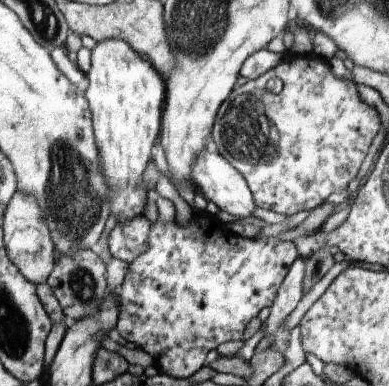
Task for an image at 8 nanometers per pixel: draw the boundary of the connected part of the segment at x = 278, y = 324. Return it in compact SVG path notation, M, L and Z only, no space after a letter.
M298 257L294 260L283 279L276 299L272 307L270 307L269 317L261 325L266 335L275 335L275 341L271 347L279 349L282 353L287 348L289 338L289 331L283 330L283 323L286 317L294 311L298 301L304 295L304 276L305 261Z

